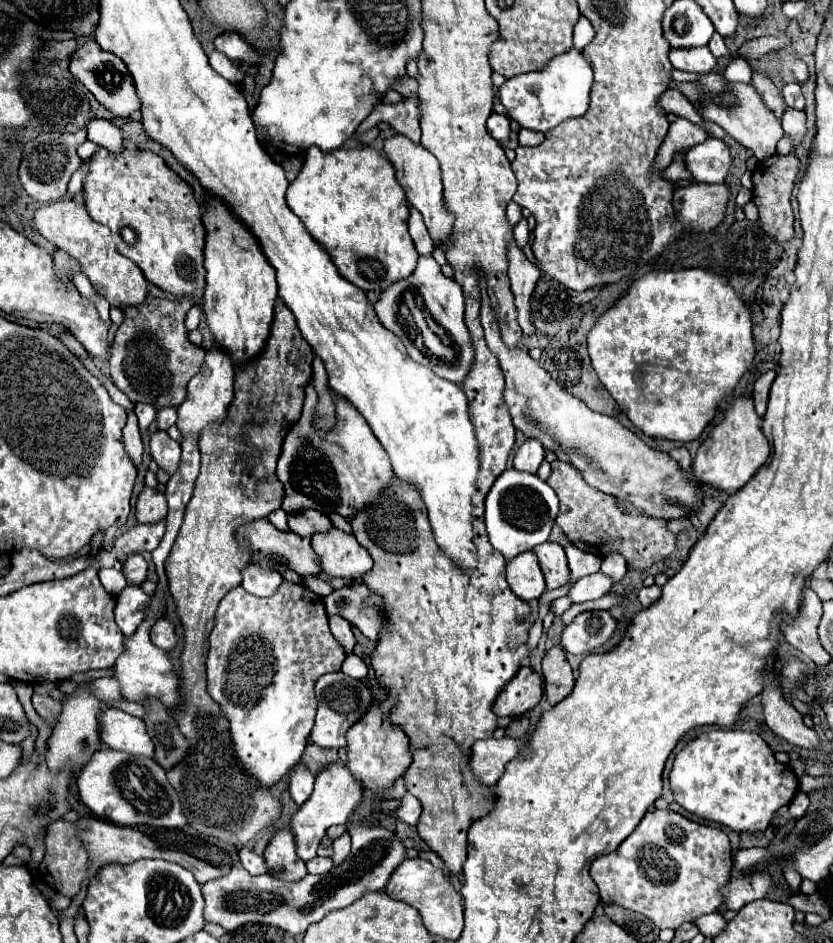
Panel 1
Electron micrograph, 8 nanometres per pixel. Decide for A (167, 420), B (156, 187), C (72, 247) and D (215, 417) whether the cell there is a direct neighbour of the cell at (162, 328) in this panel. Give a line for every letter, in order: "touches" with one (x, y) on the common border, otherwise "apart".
A: touches (167, 406)
B: touches (190, 294)
C: touches (135, 304)
D: touches (191, 378)

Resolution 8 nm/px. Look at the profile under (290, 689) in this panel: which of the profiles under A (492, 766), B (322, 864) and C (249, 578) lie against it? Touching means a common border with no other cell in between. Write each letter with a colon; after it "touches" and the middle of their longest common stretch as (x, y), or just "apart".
A: apart
B: apart
C: touches (260, 596)

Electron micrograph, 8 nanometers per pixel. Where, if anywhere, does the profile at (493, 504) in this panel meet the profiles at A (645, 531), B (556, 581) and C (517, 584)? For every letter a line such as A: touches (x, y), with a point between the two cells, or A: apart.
A: touches (557, 498)
B: touches (539, 544)
C: touches (519, 554)

